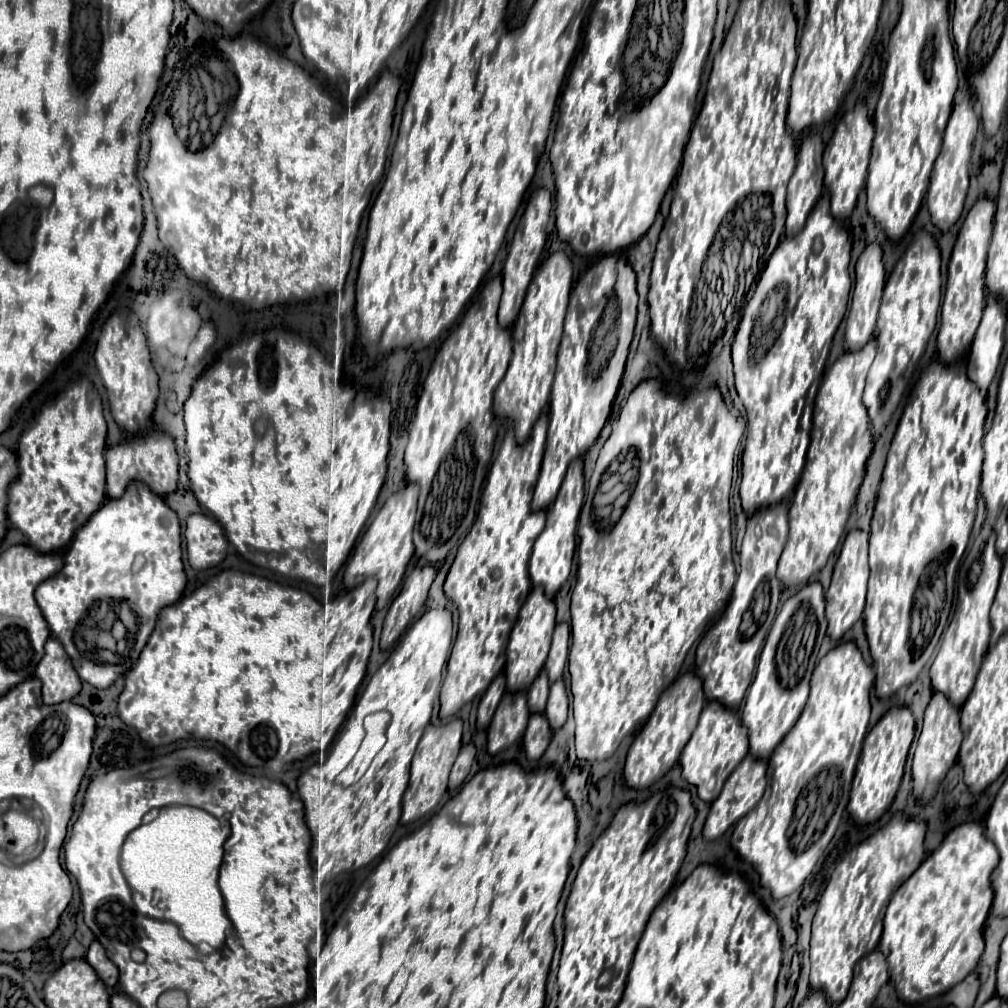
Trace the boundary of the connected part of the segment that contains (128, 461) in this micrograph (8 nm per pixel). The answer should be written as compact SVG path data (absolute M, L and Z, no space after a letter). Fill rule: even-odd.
M153 430L143 438L131 438L115 448L109 448L105 452L105 460L107 460L107 498L113 500L121 498L133 480L143 482L153 494L161 498L177 490L179 484L177 450L175 450L175 440L169 434Z

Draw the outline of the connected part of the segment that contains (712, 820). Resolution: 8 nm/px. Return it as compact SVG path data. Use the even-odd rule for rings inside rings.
M747 754L743 758L743 762L735 768L735 772L727 778L719 798L711 804L711 810L709 810L709 816L705 820L705 828L703 828L703 838L715 840L721 834L725 834L725 830L729 826L733 826L739 818L743 818L747 812L751 812L759 804L759 800L765 792L765 786L767 786L767 762L757 760L751 754Z

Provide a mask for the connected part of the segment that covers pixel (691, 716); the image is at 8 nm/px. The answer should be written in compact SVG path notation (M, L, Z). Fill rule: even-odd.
M693 672L679 676L661 694L653 714L649 716L647 724L643 726L643 730L637 734L635 742L629 748L629 756L627 756L625 770L623 770L623 778L629 788L637 788L637 790L649 788L653 782L663 778L675 766L681 750L689 742L689 738L699 722L699 714L701 714L703 706L705 706L703 686L701 686L701 680Z

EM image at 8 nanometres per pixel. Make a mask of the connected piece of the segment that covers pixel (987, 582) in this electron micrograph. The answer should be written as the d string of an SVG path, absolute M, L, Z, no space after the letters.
M993 533L988 539L983 540L985 547L979 556L981 574L977 582L973 584L973 588L957 589L959 598L954 615L941 635L937 658L931 666L931 680L933 680L935 692L945 694L951 700L951 704L955 704L957 708L963 706L963 702L967 700L967 694L971 694L973 690L973 684L975 684L979 666L983 662L983 656L987 652L987 644L989 644L992 631L991 624L989 624L989 608L993 604L999 576L1001 576L1001 558L997 556L995 549L996 535Z

